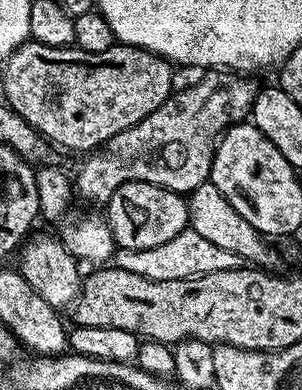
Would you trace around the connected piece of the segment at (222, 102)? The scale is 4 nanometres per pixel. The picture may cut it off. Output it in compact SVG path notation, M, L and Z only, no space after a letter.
M208 70L197 84L173 91L154 114L142 118L130 130L114 134L92 155L74 176L77 197L92 204L107 205L109 198L126 182L150 182L171 192L187 194L209 183L216 145L232 127L249 119L258 91L255 79L241 78L227 70Z

